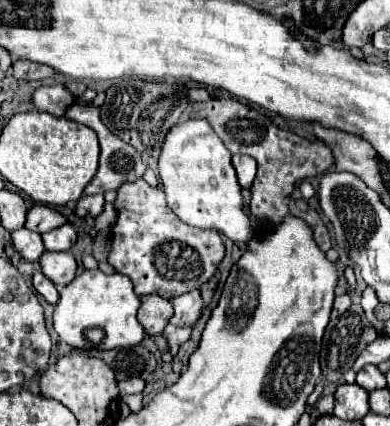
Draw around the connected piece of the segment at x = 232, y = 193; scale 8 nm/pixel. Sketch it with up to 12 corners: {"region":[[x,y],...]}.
{"region":[[206,120],[176,124],[158,172],[172,212],[252,238],[232,154]]}

